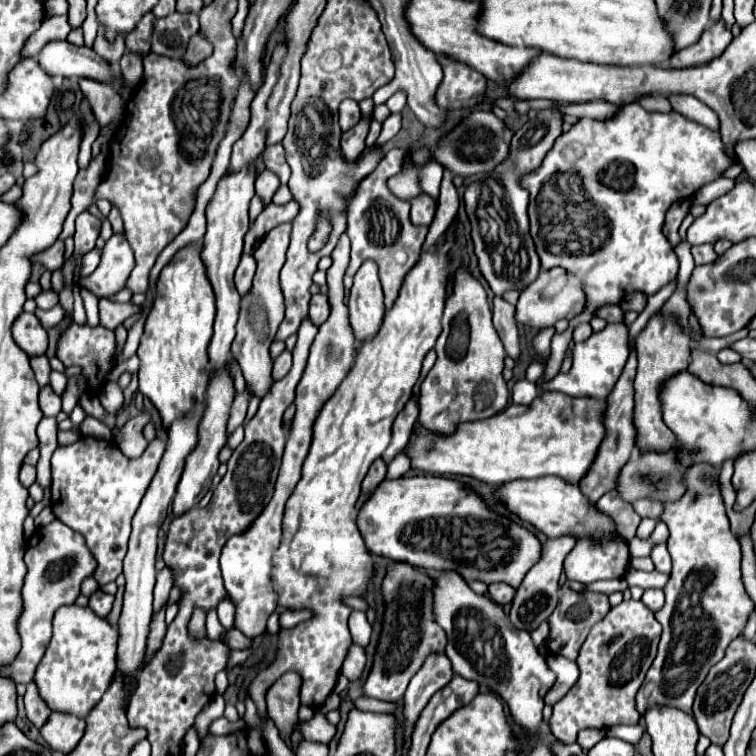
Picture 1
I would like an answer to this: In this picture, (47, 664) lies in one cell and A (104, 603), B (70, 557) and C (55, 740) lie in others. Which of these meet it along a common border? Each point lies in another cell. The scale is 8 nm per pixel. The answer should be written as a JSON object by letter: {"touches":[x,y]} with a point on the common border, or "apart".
{"A":{"touches":[95,613]},"B":{"touches":[51,635]},"C":{"touches":[70,713]}}

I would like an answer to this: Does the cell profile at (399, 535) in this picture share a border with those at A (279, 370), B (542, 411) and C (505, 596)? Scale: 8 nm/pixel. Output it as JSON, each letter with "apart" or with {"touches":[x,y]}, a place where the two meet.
{"A":"apart","B":{"touches":[441,475]},"C":{"touches":[504,583]}}

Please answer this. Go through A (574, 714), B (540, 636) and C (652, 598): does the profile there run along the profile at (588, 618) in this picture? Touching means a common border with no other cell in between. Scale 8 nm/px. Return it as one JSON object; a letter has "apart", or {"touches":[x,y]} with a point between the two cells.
{"A":{"touches":[589,631]},"B":{"touches":[548,631]},"C":"apart"}

